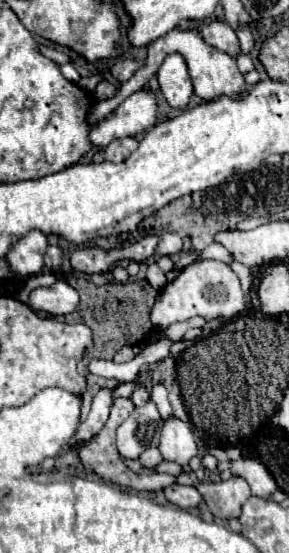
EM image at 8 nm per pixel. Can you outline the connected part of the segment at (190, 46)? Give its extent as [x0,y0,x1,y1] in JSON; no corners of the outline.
[88,29,248,123]

